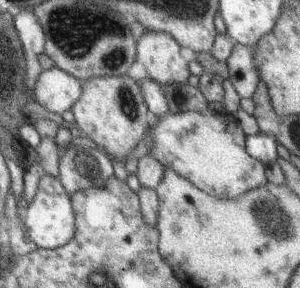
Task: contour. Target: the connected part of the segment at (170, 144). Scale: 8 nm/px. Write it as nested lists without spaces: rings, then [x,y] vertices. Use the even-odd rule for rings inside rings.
[[[186,111],[173,115],[165,115],[153,129],[151,129],[151,155],[166,169],[173,169],[181,177],[185,177],[191,184],[202,192],[221,199],[235,199],[251,189],[265,186],[267,166],[258,159],[251,157],[246,150],[246,135],[243,134],[236,117],[233,114]]]

